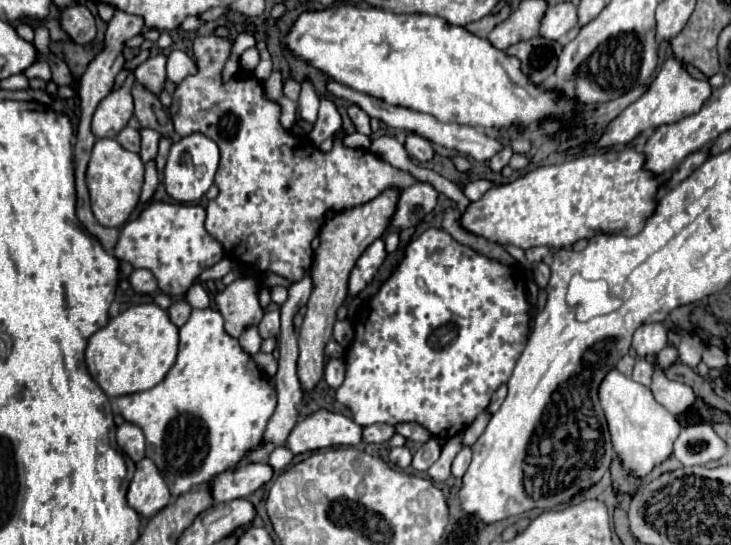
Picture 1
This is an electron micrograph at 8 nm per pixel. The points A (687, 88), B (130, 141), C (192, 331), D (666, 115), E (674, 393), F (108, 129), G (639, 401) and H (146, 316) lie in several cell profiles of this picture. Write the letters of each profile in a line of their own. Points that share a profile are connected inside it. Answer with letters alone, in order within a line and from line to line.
A D
B
C
E
F
G
H

